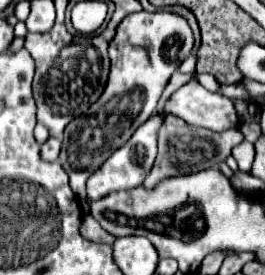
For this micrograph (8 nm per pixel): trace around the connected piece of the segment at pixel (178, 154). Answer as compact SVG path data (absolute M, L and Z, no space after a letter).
M168 83L164 95L158 101L156 107L156 115L162 115L162 125L158 129L158 157L152 165L150 175L144 179L144 187L146 189L154 189L160 181L168 179L168 177L178 177L178 175L188 175L188 173L196 173L200 169L208 169L208 167L216 167L220 161L226 161L226 157L230 155L232 147L238 145L244 137L240 131L236 131L236 137L232 131L224 131L224 133L212 133L200 127L190 127L186 121L182 121L180 117L174 117L172 113L164 111L164 105L168 101L168 97L176 91L178 87L172 87Z

